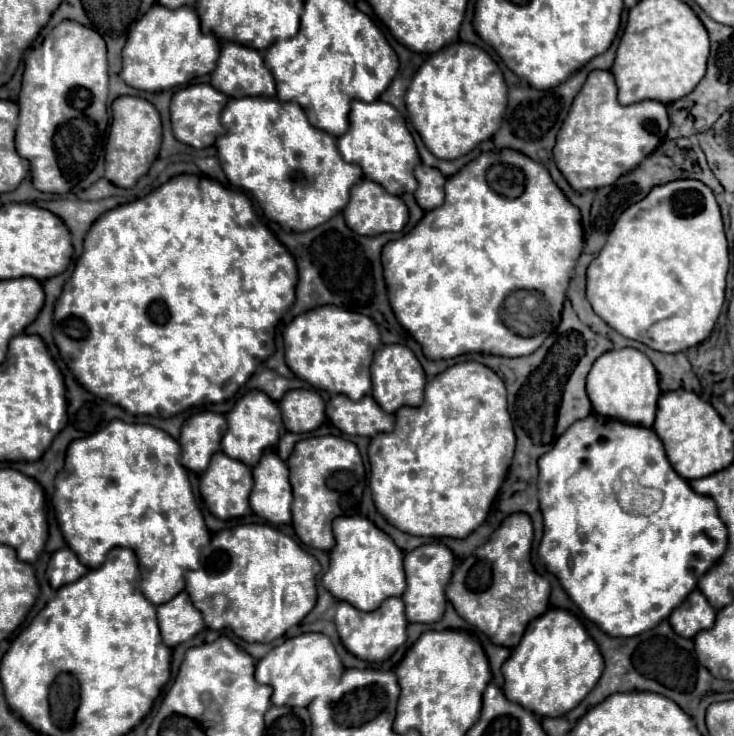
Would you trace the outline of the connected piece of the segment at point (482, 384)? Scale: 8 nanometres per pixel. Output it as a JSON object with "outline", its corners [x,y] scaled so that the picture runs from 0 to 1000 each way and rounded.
{"outline":[[[628,492],[606,505],[595,508],[587,519],[582,519],[579,527],[579,546],[571,554],[546,554],[538,560],[538,584],[533,590],[514,590],[505,595],[501,609],[504,626],[504,651],[500,662],[508,668],[508,682],[525,707],[538,715],[541,720],[560,726],[560,728],[587,728],[587,731],[636,731],[650,715],[655,715],[662,708],[674,679],[677,678],[683,659],[691,647],[696,625],[702,614],[702,587],[696,579],[696,568],[691,556],[691,533],[685,516],[663,497],[653,492]]]}

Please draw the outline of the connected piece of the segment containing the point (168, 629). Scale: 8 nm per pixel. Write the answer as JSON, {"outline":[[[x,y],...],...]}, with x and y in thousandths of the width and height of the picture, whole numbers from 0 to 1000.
{"outline":[[[247,804],[236,815],[214,823],[214,842],[222,872],[230,880],[263,867],[279,851],[277,834],[257,818],[255,804]]]}

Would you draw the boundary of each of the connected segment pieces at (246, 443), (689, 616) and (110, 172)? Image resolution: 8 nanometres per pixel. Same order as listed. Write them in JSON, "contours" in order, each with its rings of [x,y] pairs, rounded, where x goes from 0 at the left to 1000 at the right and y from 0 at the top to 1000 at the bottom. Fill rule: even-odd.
{"contours":[[[[342,530],[337,533],[320,552],[317,557],[309,563],[309,590],[301,598],[301,609],[304,614],[317,622],[326,625],[331,630],[337,630],[339,636],[345,636],[353,622],[358,620],[358,611],[364,609],[377,609],[383,584],[386,584],[386,573],[383,573],[383,560],[377,554],[377,549],[364,538],[356,535],[353,530]]],[[[944,802],[944,807],[939,807],[939,813],[922,829],[917,829],[917,834],[911,837],[911,848],[931,867],[944,867],[944,861],[966,856],[974,845],[974,837],[977,829],[971,826],[969,834],[969,821],[963,818],[963,813],[952,802]]],[[[162,130],[151,141],[151,152],[154,163],[143,204],[143,242],[157,253],[181,255],[214,215],[219,198],[219,160],[206,139],[181,130]]]]}

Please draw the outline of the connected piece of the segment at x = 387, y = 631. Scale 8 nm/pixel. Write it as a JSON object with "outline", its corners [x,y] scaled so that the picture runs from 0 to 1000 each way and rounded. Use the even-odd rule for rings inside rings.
{"outline":[[[527,813],[514,829],[508,832],[492,832],[481,826],[473,818],[462,818],[459,834],[456,834],[456,851],[465,864],[465,872],[470,880],[497,897],[497,899],[525,899],[554,867],[554,840],[552,840],[552,823],[546,813]]]}

